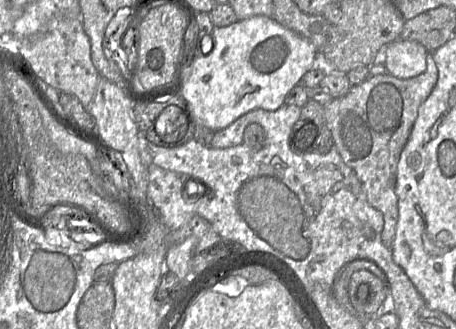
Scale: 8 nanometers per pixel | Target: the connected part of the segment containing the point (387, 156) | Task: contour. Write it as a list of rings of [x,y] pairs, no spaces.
[[[428,53],[425,71],[412,78],[400,79],[390,74],[369,76],[349,92],[324,106],[326,124],[334,145],[344,163],[357,175],[368,202],[383,215],[382,239],[392,245],[398,219],[398,198],[395,193],[397,164],[419,107],[431,93],[438,76],[437,66]]]

